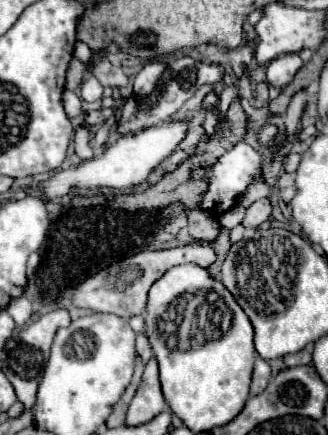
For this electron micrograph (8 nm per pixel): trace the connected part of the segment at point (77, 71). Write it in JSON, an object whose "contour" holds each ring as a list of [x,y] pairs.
{"contour":[[[72,59],[70,61],[70,67],[68,67],[68,75],[66,75],[66,89],[68,91],[76,91],[86,75],[86,69],[88,69],[88,63],[82,63],[78,59]]]}

